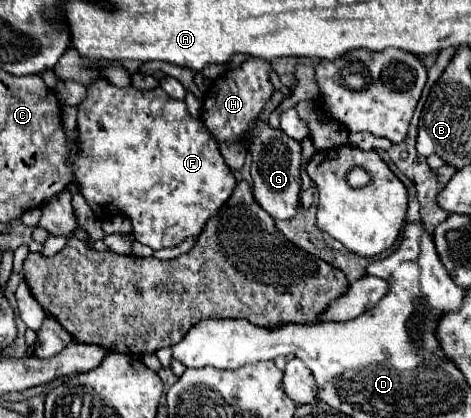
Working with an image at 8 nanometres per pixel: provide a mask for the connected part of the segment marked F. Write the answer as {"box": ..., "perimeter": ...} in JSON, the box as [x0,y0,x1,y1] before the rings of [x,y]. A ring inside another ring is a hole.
{"box":[67,78,237,250],"perimeter":[[[97,78],[95,82],[91,82],[87,86],[87,96],[85,100],[79,104],[77,108],[77,142],[69,142],[67,140],[67,146],[69,146],[69,164],[71,164],[71,170],[73,170],[73,176],[75,176],[75,182],[79,186],[79,192],[83,194],[83,198],[87,200],[89,208],[93,210],[95,216],[101,216],[103,214],[125,214],[131,224],[133,224],[133,236],[137,242],[145,244],[145,246],[151,246],[153,250],[161,250],[161,248],[173,248],[177,244],[181,244],[185,238],[189,236],[199,236],[203,226],[207,224],[207,220],[219,212],[219,208],[223,206],[223,202],[227,202],[237,186],[237,180],[231,172],[231,168],[225,164],[221,152],[219,152],[219,144],[217,140],[211,136],[211,132],[207,130],[207,126],[203,124],[203,120],[199,118],[193,118],[189,112],[187,112],[187,106],[183,100],[175,100],[171,98],[169,94],[165,94],[163,88],[155,88],[155,90],[137,90],[133,86],[127,86],[127,88],[117,88],[113,86],[109,80],[105,78]]]}

